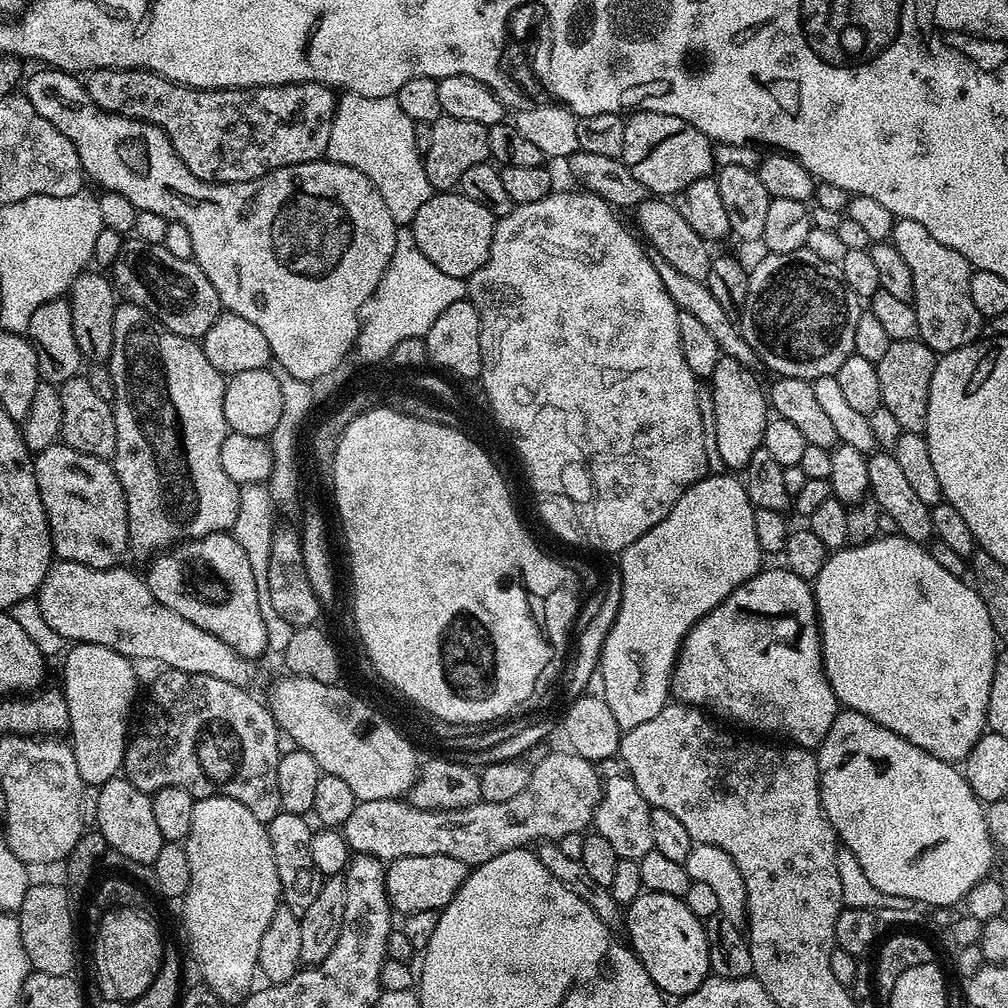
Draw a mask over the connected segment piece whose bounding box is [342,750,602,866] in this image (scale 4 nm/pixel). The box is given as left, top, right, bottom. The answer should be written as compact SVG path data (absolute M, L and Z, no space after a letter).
M554 750L544 762L531 769L526 790L510 798L510 802L481 802L468 808L415 808L411 802L395 800L361 800L350 818L344 822L342 831L348 847L356 854L371 854L379 860L391 862L398 858L426 858L445 856L458 858L463 864L475 866L490 862L503 852L515 848L528 848L537 842L558 842L566 834L584 832L593 823L596 807L602 791L602 776L596 773L593 761L577 756L571 750Z

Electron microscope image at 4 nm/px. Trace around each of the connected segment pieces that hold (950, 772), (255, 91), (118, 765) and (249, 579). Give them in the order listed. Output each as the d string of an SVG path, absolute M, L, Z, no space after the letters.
M851 710L837 711L834 724L830 726L830 734L826 734L826 738L818 749L818 763L820 766L820 801L824 807L824 814L832 823L832 829L835 830L839 843L848 848L854 854L854 858L858 858L858 866L862 866L866 878L870 878L870 882L874 882L878 890L886 894L910 898L913 902L920 903L921 900L922 903L928 904L927 906L956 906L967 897L969 890L979 880L985 879L991 873L988 871L992 868L994 845L986 830L982 801L970 790L970 786L964 780L963 771L959 767L953 766L949 761L934 758L929 752L914 746L898 733L891 732L886 726L874 722L866 714Z
M94 68L87 73L86 91L93 104L101 112L130 116L134 120L144 120L147 124L161 128L170 138L178 158L182 158L182 162L190 170L190 174L194 174L211 184L245 184L251 180L262 178L268 172L279 168L295 164L308 164L311 160L321 159L328 151L330 130L336 117L338 103L337 93L326 84L267 84L261 88L189 88L187 84L178 84L174 80L167 80L165 76L160 76L157 72L148 72L145 68Z
M76 644L73 649L73 652L64 660L64 684L62 683L62 691L66 698L68 713L70 714L70 743L72 745L72 753L78 762L78 774L82 774L85 785L102 785L117 775L124 766L124 746L128 743L130 735L130 716L128 720L128 711L132 708L132 695L136 692L136 680L132 677L134 664L127 656L123 656L122 653L115 652L112 648L107 648L101 644Z
M211 532L209 536L203 536L197 548L200 549L189 560L180 560L179 554L172 552L176 550L157 555L146 575L148 589L162 606L172 608L174 614L182 614L182 618L194 622L194 626L214 634L239 656L257 658L263 652L267 653L268 631L246 550L242 550L228 532Z

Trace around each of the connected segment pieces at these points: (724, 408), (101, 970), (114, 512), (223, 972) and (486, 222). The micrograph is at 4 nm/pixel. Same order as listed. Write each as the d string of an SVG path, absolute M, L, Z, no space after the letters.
M721 355L718 366L714 366L714 374L710 378L712 420L716 423L714 435L718 454L725 469L728 470L747 469L754 450L758 450L764 443L764 431L770 419L770 405L765 389L760 389L760 384L752 371L749 365Z
M113 908L103 913L100 929L96 932L96 976L100 979L99 995L105 1000L133 1000L151 986L164 960L165 941L160 941L156 924L143 912L132 908Z
M57 442L46 450L35 453L36 485L42 498L48 529L52 535L52 550L59 559L78 562L91 568L115 568L124 555L129 555L128 503L116 477L115 467L107 460L82 454L69 444Z
M211 796L196 801L194 822L190 822L190 834L183 845L190 858L190 886L182 898L184 932L192 943L192 952L196 955L197 962L200 963L200 976L205 980L201 981L209 992L215 994L217 1001L239 1001L253 987L252 975L255 977L258 972L256 959L262 934L266 934L270 918L274 918L276 909L282 904L267 827L260 824L258 818L254 818L254 814L250 814L250 810L242 802L225 796Z
M444 190L433 194L418 210L410 225L414 238L418 242L418 250L442 270L442 274L450 274L450 278L467 281L488 261L492 236L496 232L497 221L486 206L478 206L470 198L459 191Z

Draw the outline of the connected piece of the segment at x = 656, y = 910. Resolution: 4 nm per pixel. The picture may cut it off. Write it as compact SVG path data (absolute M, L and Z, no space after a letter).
M645 890L633 904L627 905L626 928L627 924L627 943L665 997L689 996L708 979L710 969L704 925L697 916L690 914L681 897Z

